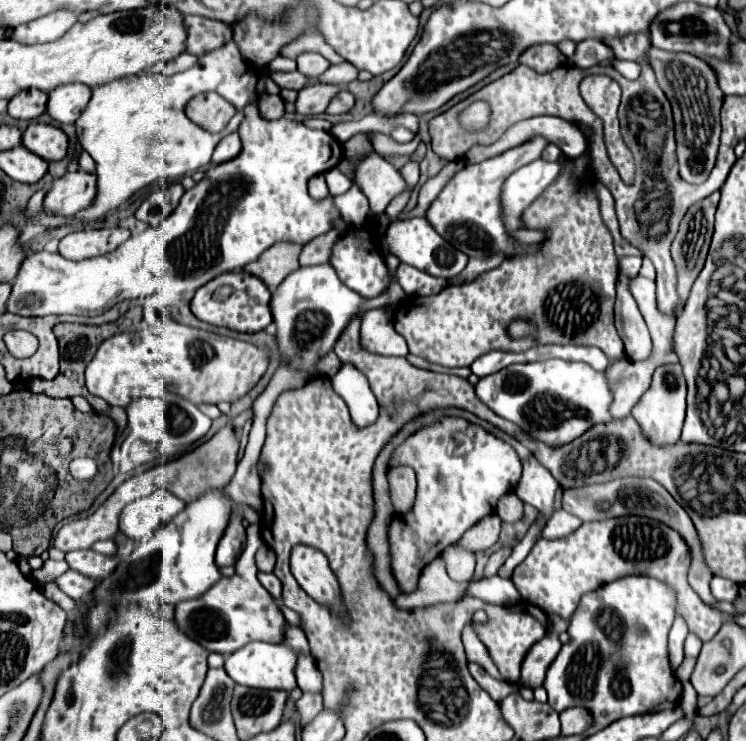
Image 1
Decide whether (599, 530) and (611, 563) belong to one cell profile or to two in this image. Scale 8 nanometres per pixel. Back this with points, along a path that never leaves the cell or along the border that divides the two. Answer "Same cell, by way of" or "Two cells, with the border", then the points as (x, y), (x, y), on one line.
Same cell, by way of (599, 548)

